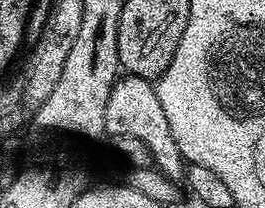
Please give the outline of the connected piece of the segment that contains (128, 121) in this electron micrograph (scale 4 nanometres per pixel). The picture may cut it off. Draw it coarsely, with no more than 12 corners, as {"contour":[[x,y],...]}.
{"contour":[[148,79],[116,81],[108,135],[137,136],[153,166],[179,180],[185,159]]}

